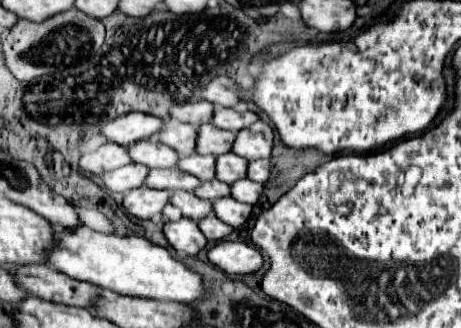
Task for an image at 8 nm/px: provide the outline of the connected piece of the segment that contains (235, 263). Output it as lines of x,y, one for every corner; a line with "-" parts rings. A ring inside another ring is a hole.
219,240
209,248
207,258
227,274
257,272
263,264
261,254
241,240

